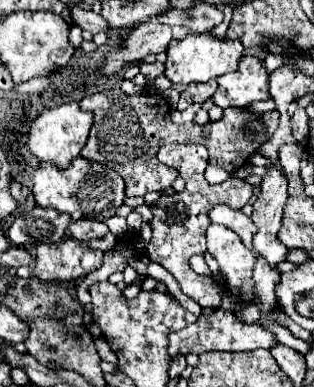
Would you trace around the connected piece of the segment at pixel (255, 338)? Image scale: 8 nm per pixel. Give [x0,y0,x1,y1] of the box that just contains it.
[168,308,276,356]

